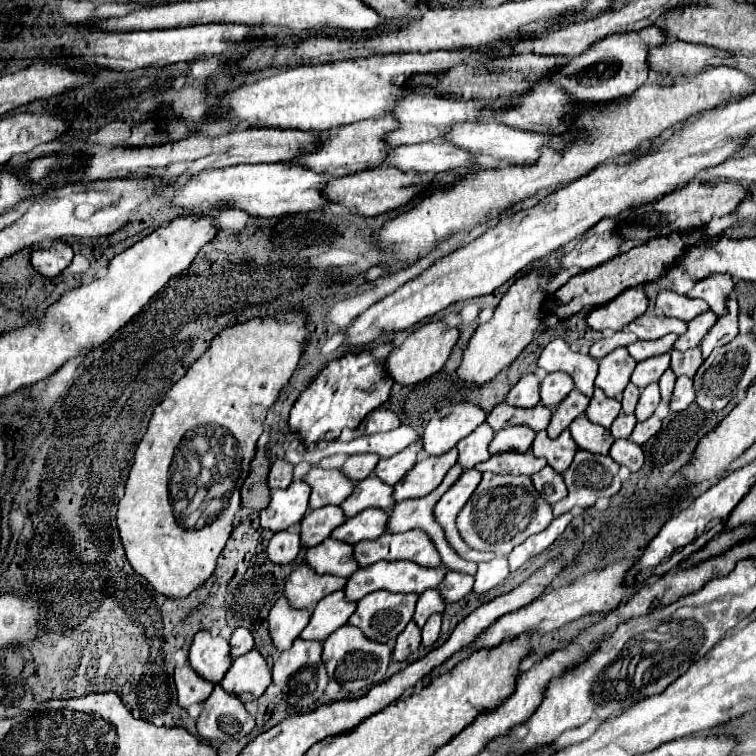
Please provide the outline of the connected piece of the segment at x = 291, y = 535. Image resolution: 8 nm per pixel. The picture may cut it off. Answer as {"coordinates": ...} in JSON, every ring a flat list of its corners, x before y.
{"coordinates":[[283,530,283,532,273,534,273,538,269,540,267,556,273,564,291,564,297,558,299,548,301,548,299,532]]}

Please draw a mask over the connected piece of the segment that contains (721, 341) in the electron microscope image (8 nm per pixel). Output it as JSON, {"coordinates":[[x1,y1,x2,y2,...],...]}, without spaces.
{"coordinates":[[735,296,727,298,727,314,719,316,715,326,707,332,707,338,703,338,701,342,701,354,707,358,711,354,713,348,717,346,725,346,727,342,731,342,737,336,737,300]]}

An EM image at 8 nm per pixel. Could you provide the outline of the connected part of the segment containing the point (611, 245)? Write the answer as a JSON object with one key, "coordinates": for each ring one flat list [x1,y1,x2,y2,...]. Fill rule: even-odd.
{"coordinates":[[601,220,593,230,595,230,595,238,589,240,585,246,575,248,567,254,563,254,561,258,561,270,569,270,569,268,579,268,579,270,591,270,607,260,611,260,613,256,617,256,619,246,623,242,623,238,615,236,611,230,611,224,615,224,613,220]]}

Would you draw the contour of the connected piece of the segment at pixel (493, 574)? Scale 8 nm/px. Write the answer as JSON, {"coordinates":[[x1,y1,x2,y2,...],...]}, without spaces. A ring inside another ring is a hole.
{"coordinates":[[493,558,491,562,481,562,475,574,475,584,473,584,473,592,475,594,483,594,489,592,491,588,495,588,497,584,501,584,509,574,507,568,507,558]]}

